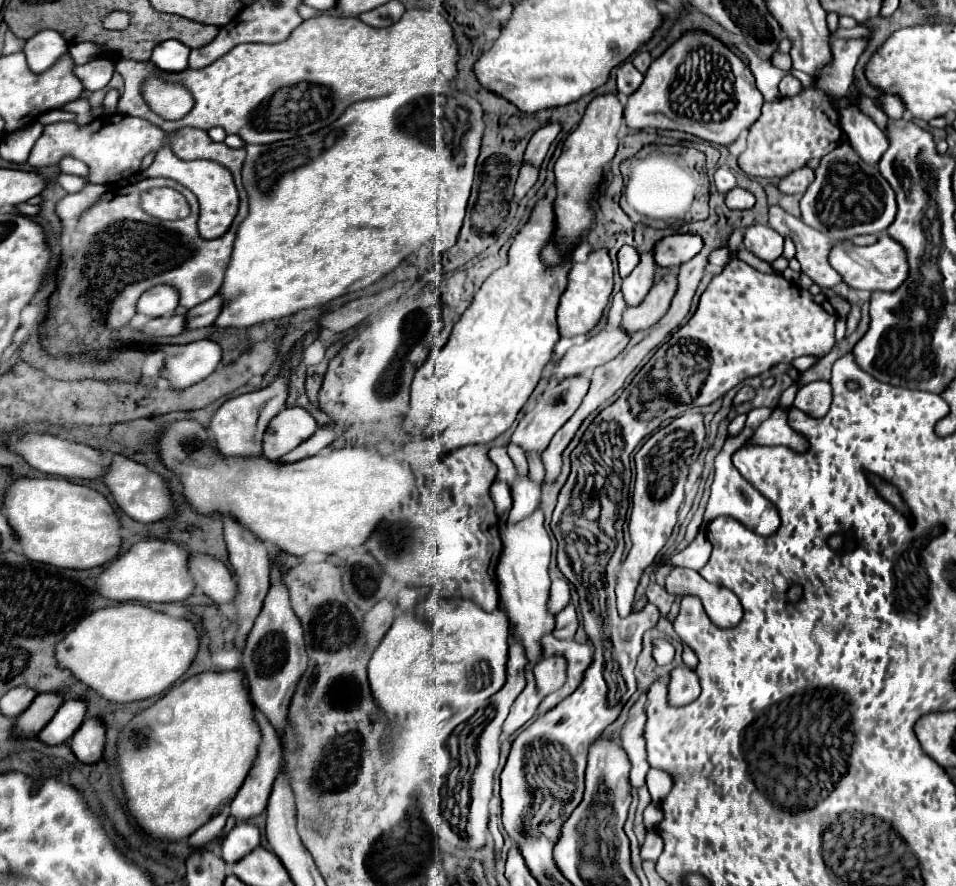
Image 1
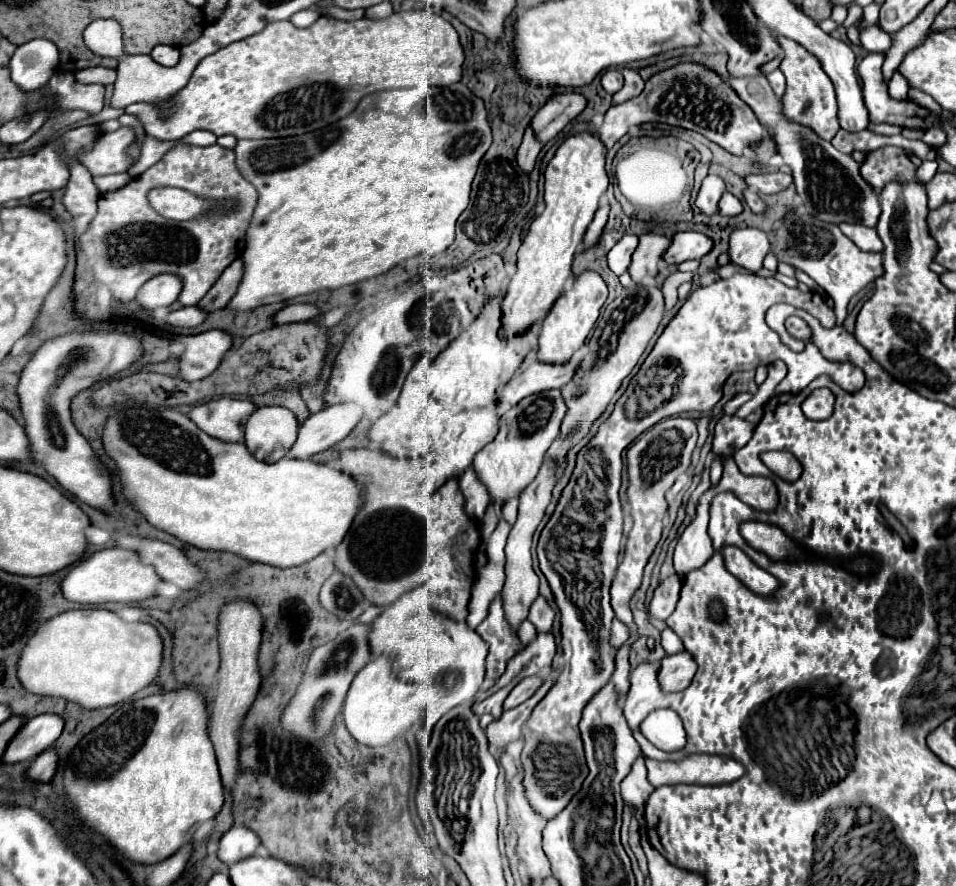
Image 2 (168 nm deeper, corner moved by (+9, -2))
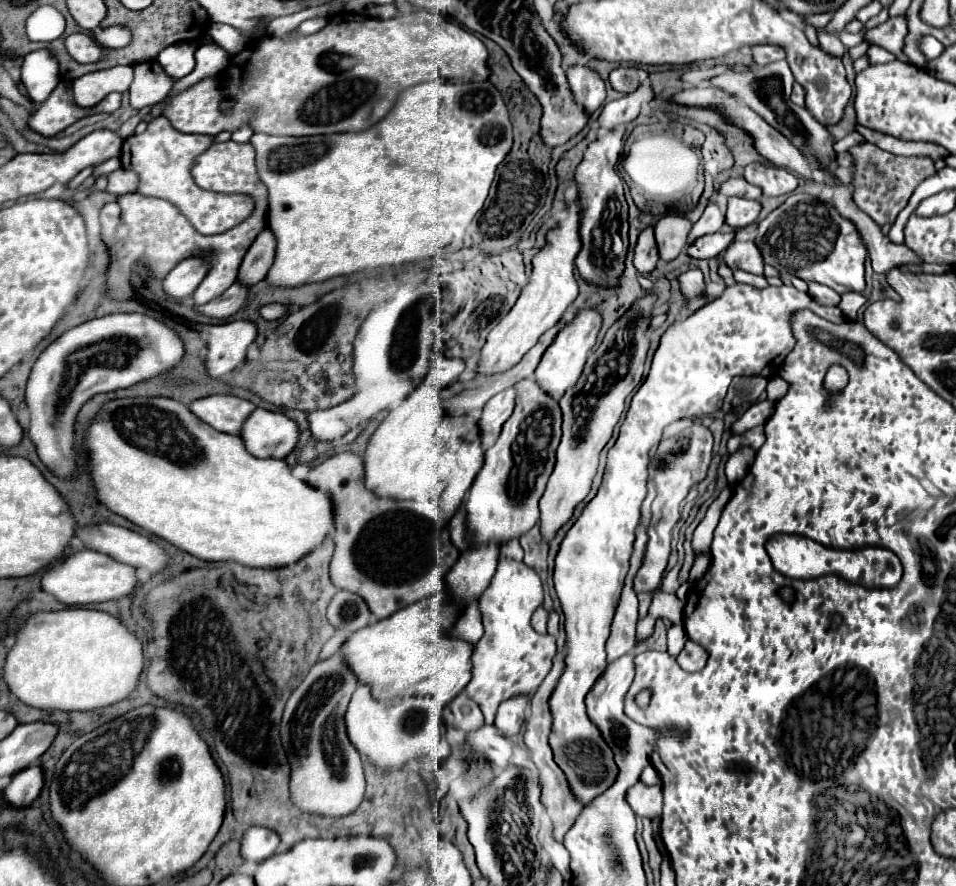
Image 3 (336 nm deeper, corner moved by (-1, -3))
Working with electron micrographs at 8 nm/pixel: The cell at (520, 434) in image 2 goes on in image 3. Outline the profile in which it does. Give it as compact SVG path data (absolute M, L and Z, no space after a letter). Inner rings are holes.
M525 378L521 382L515 384L517 392L519 392L519 400L515 406L515 412L511 414L511 418L505 422L505 428L501 430L501 436L497 438L497 442L487 448L485 452L485 464L481 468L481 472L477 474L467 500L465 500L465 508L467 508L467 526L473 532L473 546L483 544L483 542L507 542L511 538L519 538L521 534L525 534L527 530L531 530L537 520L539 520L539 498L545 490L547 478L553 472L555 466L555 450L559 446L559 438L561 438L561 424L563 424L563 414L559 414L559 404L555 398L551 398L551 394L543 392L537 384L531 384L531 378Z

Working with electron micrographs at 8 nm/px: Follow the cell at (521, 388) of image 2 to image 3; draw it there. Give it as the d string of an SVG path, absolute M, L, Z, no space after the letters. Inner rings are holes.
M507 388L499 394L495 394L483 408L483 414L479 418L479 428L481 428L481 440L483 446L489 448L495 444L503 422L513 414L515 410L515 390Z

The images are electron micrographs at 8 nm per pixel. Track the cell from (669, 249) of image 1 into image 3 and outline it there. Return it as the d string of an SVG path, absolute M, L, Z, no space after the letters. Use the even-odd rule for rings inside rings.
M715 232L715 234L705 234L701 238L697 238L687 254L691 258L701 258L701 260L709 260L719 256L723 250L727 250L727 246L733 242L735 234L733 232Z

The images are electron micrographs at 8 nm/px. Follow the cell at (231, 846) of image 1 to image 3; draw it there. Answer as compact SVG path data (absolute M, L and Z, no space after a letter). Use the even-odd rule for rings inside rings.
M251 826L241 838L241 858L263 862L265 858L275 854L277 844L279 844L279 836L273 830Z

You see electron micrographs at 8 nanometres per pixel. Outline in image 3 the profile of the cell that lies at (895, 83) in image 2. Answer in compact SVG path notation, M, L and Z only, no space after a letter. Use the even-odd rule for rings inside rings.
M905 14L891 16L887 22L883 22L877 28L865 32L865 38L871 44L877 44L877 46L893 52L897 56L897 60L901 60L901 62L911 62L903 54L903 40L905 40L905 36L907 36L907 18L905 18Z

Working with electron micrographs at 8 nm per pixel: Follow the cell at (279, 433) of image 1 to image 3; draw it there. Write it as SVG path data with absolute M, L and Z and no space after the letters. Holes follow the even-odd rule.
M257 408L243 424L241 438L257 458L285 458L299 442L299 426L281 412Z

